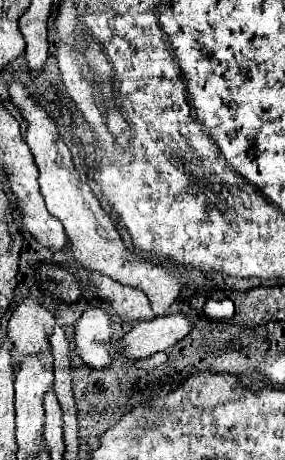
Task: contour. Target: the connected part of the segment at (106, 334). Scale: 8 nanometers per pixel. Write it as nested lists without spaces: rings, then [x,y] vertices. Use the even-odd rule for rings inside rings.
[[[87,308],[75,324],[75,354],[91,368],[105,368],[111,364],[111,348],[105,344],[113,338],[111,316],[103,308]]]

